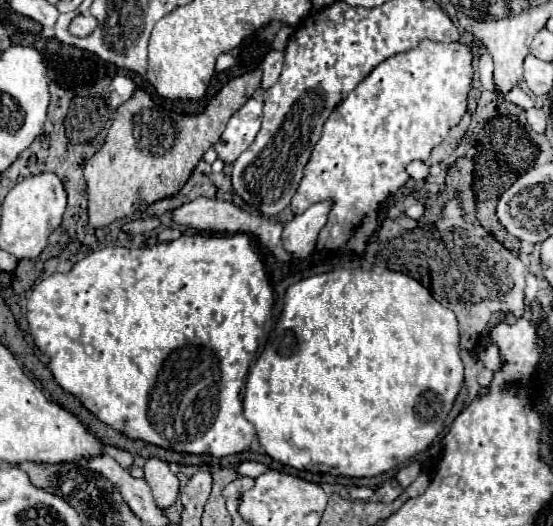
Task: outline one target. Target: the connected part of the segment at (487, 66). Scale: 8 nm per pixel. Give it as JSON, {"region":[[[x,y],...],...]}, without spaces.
{"region":[[[478,46],[478,68],[476,68],[476,72],[478,72],[478,78],[480,78],[480,82],[482,82],[482,86],[486,88],[486,90],[496,90],[494,88],[494,82],[492,82],[492,70],[494,70],[494,62],[492,62],[492,58],[490,58],[490,54],[486,52],[486,48],[484,46]]]}

